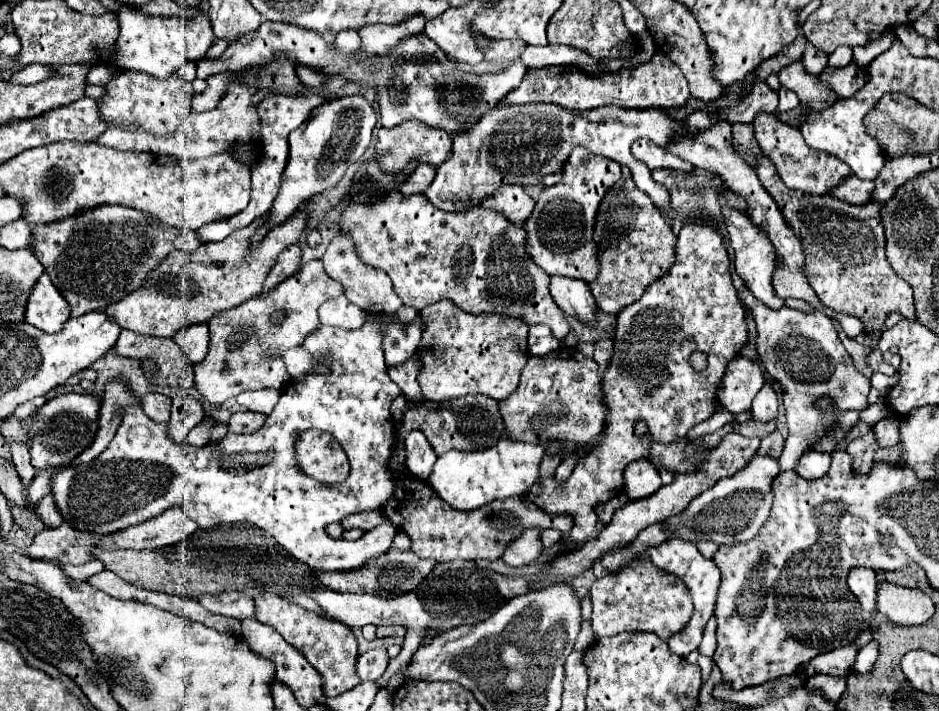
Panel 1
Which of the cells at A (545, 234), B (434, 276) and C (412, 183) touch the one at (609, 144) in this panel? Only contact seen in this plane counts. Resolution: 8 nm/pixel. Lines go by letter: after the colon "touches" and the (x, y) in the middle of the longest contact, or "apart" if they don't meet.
A: touches (592, 152)
B: touches (446, 211)
C: touches (432, 181)

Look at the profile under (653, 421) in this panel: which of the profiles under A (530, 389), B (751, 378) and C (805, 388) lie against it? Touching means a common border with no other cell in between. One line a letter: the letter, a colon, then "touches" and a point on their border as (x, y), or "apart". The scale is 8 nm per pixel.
A: touches (604, 413)
B: touches (724, 375)
C: touches (740, 301)

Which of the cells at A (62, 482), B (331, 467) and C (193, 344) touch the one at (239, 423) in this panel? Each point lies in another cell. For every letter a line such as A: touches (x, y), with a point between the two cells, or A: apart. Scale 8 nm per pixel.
A: touches (248, 432)
B: apart
C: apart

